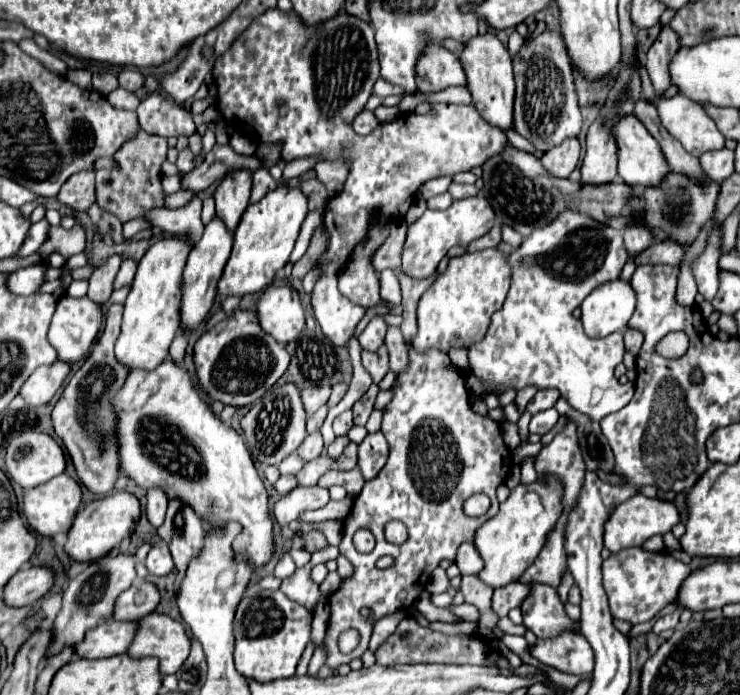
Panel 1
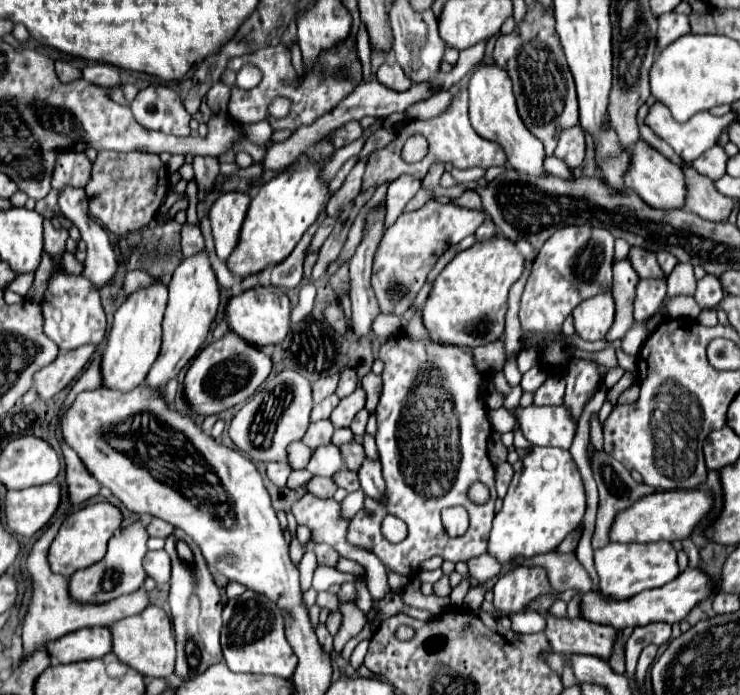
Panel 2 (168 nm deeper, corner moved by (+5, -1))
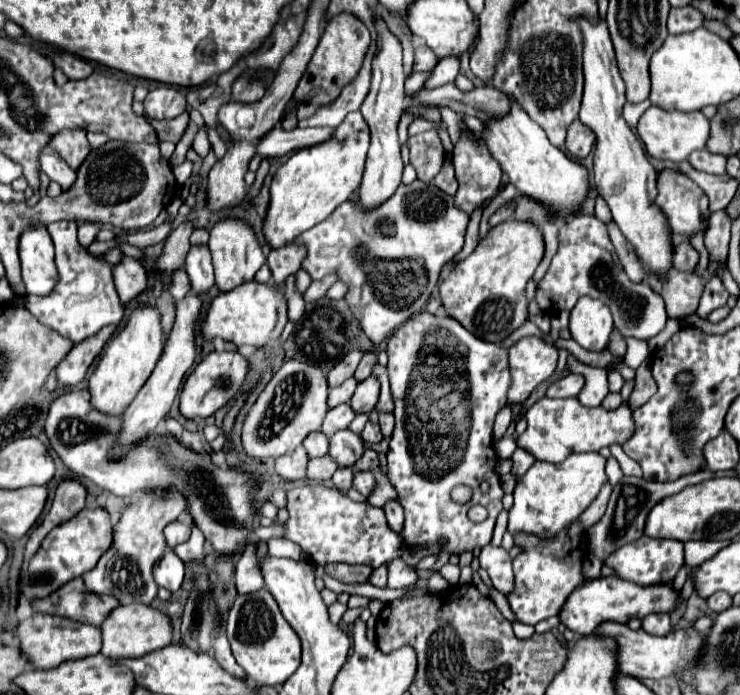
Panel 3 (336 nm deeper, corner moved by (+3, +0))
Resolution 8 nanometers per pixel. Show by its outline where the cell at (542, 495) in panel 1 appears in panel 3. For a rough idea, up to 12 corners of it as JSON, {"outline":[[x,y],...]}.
{"outline":[[599,452],[535,462],[517,480],[509,532],[549,538],[607,482]]}

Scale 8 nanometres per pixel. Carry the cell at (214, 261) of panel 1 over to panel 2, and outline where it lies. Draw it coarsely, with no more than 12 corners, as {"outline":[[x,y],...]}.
{"outline":[[209,251],[169,283],[163,347],[145,383],[161,387],[203,347],[219,307]]}

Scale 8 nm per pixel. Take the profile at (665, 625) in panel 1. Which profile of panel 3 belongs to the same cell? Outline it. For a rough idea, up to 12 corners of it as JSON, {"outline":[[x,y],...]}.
{"outline":[[649,614],[643,630],[663,636],[671,630],[669,614]]}

